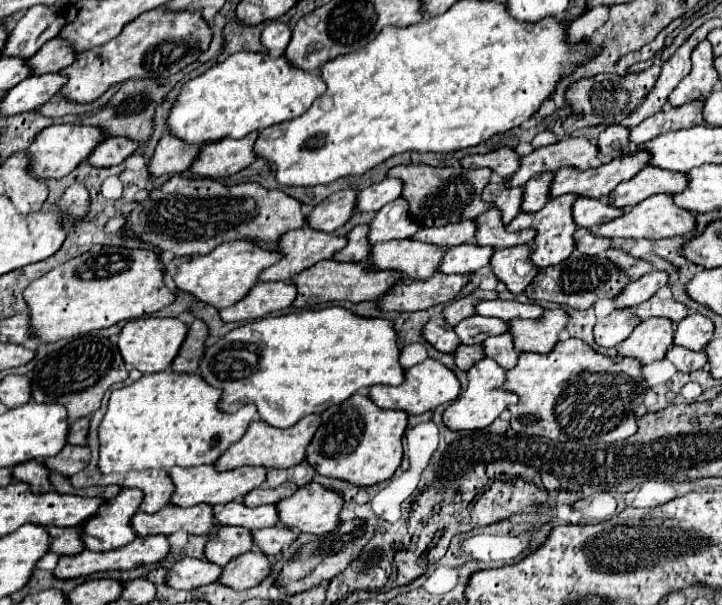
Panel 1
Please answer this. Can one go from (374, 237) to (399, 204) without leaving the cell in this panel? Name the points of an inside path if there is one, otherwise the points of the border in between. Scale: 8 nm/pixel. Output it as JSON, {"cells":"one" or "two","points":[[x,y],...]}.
{"cells":"one","points":[[383,233]]}

